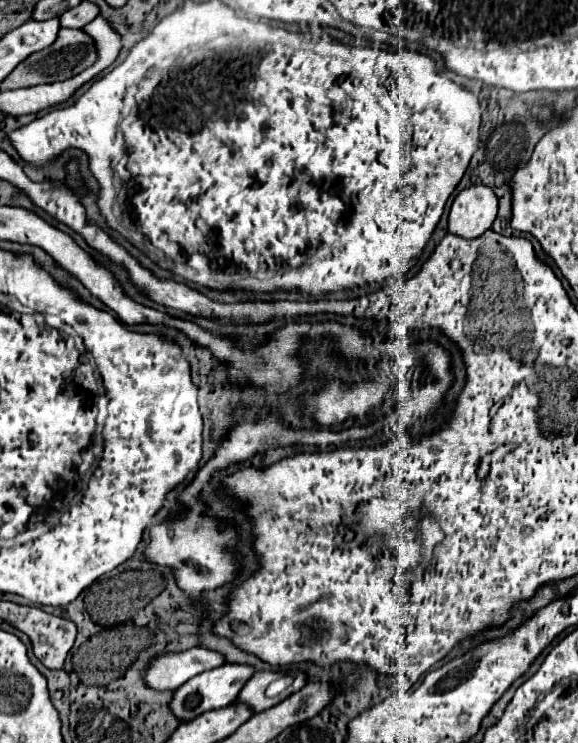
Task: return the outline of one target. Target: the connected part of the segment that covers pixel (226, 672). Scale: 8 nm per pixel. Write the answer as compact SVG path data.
M223 664L209 672L197 674L193 680L189 680L181 688L177 688L177 692L173 696L173 712L177 712L177 716L181 716L181 720L187 722L187 720L193 720L195 716L199 716L201 712L229 706L229 704L233 704L233 700L237 700L243 684L253 674L255 674L255 668L251 664Z

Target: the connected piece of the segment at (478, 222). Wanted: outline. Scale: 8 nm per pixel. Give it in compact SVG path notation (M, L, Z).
M473 184L461 190L451 206L449 232L461 238L477 238L491 228L497 216L497 196L485 184Z

